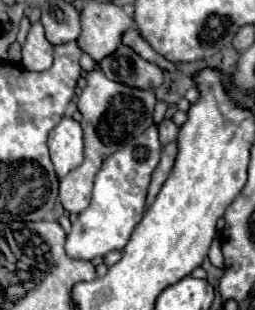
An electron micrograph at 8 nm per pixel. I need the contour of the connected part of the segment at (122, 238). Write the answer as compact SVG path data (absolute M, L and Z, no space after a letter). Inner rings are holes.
M151 125L131 143L127 143L125 147L121 147L103 161L101 169L95 175L91 203L85 211L77 215L77 221L73 223L73 229L67 235L65 251L71 259L91 261L95 257L107 255L109 251L117 251L125 247L125 241L129 239L131 231L145 213L147 187L151 181L151 173L159 163L159 157L161 157L159 133L157 127Z

